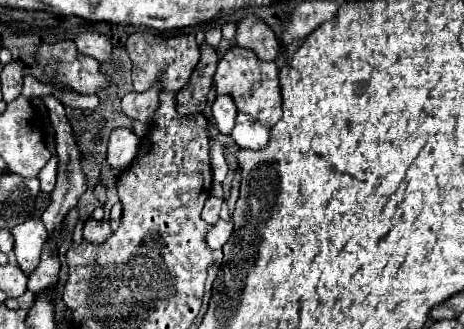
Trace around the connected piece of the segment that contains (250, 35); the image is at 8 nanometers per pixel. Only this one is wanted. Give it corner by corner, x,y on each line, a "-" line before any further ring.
253,16
241,20
241,24
237,26
237,42
239,46
253,50
255,56
263,62
271,62
279,54
279,42
273,30

